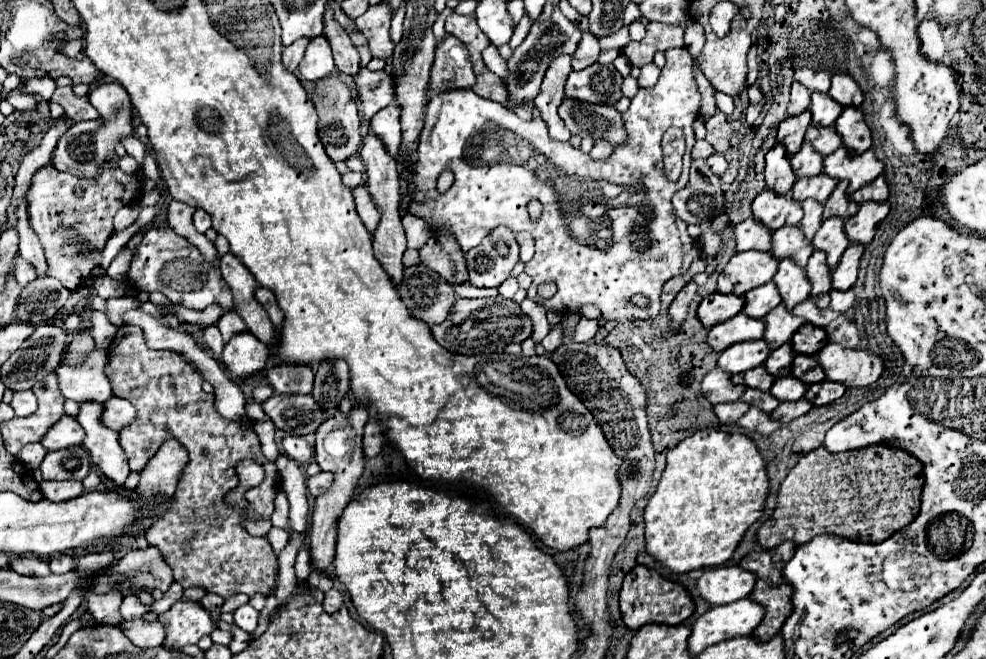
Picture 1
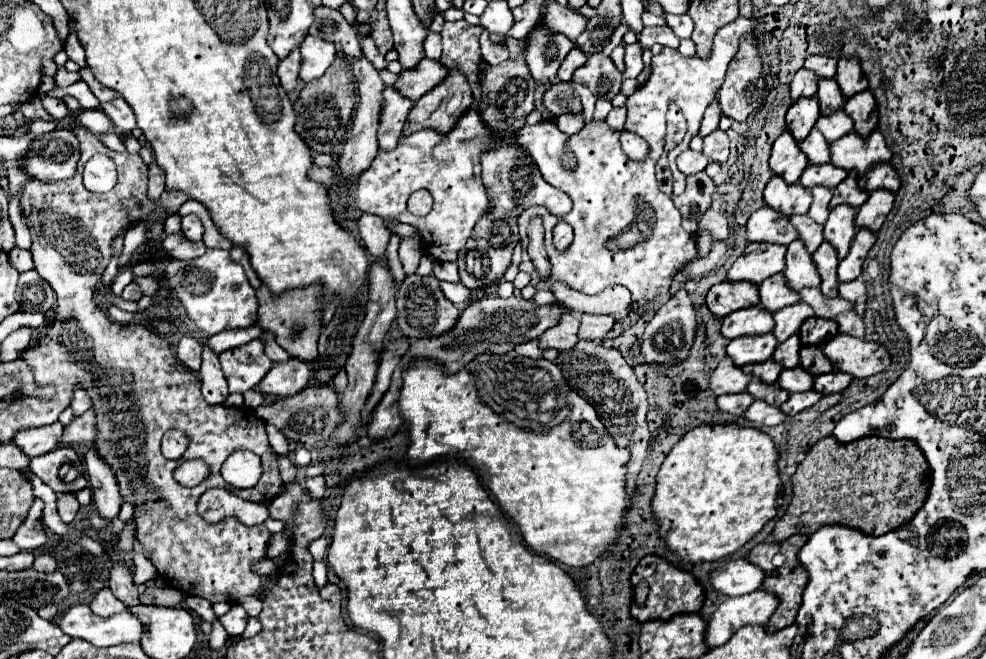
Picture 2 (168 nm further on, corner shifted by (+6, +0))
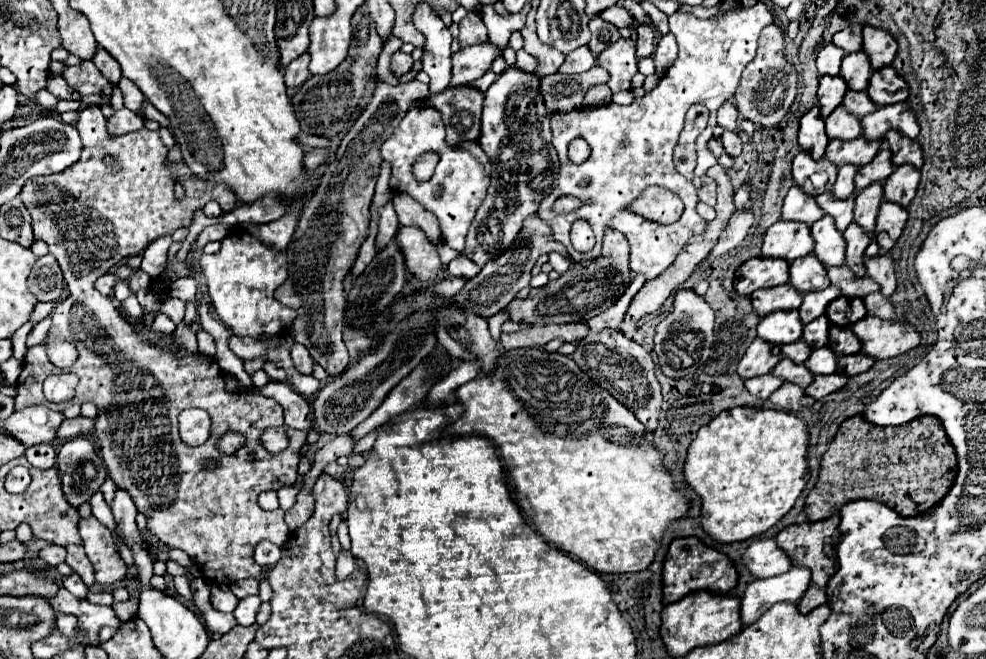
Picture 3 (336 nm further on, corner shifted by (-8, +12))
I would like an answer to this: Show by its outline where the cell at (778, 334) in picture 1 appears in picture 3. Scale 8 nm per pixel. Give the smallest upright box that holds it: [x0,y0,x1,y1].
[798,285,840,323]

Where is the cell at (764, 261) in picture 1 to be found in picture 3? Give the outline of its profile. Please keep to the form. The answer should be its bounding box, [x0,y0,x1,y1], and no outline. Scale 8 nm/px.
[762,221,814,261]

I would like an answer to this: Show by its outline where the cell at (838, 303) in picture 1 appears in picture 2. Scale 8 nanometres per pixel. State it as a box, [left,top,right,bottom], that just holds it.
[838,277,866,315]

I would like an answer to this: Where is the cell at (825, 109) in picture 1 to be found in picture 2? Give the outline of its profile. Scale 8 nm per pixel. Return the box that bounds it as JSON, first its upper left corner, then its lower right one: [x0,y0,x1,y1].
[816,79,844,115]

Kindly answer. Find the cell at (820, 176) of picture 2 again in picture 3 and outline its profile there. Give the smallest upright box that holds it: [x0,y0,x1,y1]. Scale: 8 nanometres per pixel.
[826,137,884,167]

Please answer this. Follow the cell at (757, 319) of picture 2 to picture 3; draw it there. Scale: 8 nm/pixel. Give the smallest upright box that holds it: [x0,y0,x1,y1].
[750,283,802,315]

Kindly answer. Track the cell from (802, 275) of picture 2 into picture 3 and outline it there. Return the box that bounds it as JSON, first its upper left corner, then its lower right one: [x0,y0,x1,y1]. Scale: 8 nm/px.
[812,215,846,267]

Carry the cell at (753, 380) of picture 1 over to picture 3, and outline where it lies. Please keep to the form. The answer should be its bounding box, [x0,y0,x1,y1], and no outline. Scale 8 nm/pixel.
[782,339,812,363]

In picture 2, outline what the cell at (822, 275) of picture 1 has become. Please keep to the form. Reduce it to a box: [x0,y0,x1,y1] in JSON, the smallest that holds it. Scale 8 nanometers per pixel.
[812,243,838,297]

